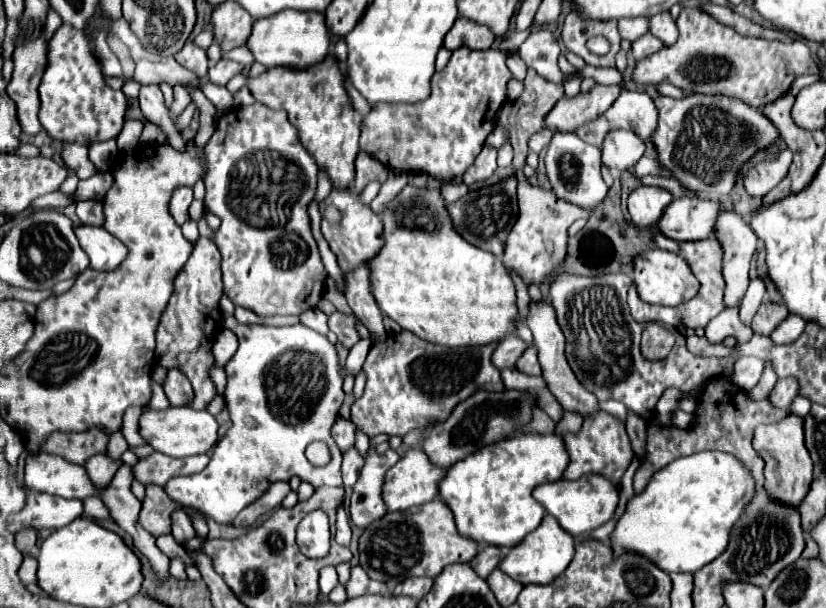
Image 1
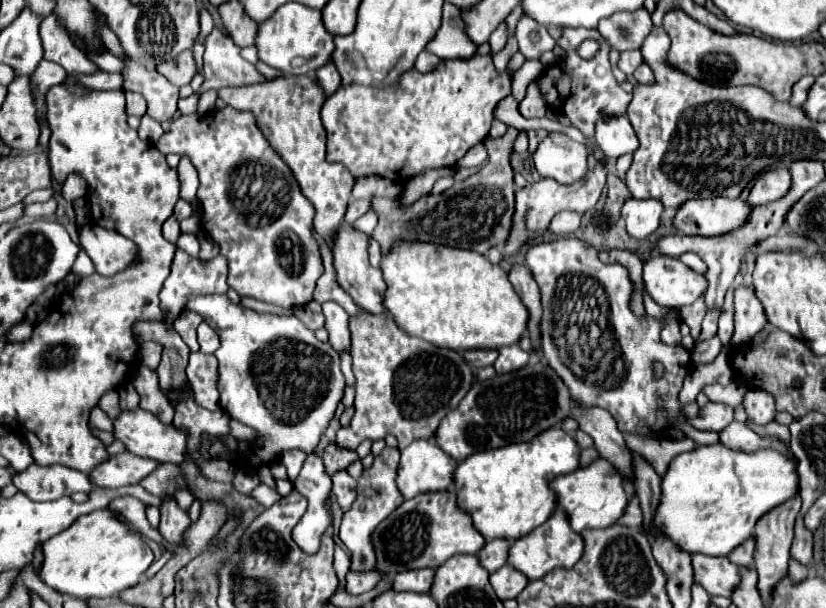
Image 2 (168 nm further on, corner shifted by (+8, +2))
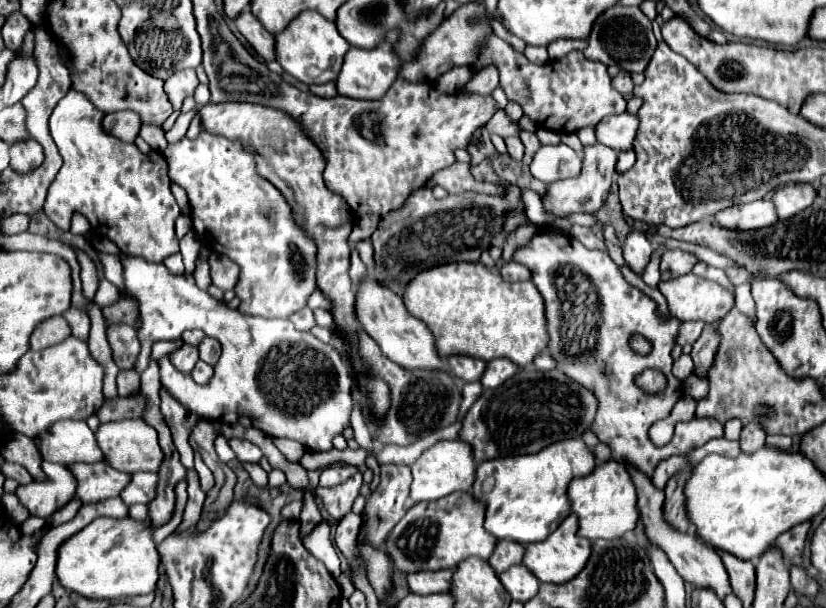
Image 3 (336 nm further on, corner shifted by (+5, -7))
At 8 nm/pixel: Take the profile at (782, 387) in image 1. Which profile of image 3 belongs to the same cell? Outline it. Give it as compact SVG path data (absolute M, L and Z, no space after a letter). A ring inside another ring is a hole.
M751 422L741 430L741 438L739 438L739 446L743 454L751 454L759 448L765 446L765 432L761 428L761 424Z

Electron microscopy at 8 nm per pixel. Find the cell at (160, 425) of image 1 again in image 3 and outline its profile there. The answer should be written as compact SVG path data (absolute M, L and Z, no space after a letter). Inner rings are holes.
M119 420L119 422L101 424L99 430L95 432L95 440L103 452L103 460L119 472L127 472L127 474L157 472L163 460L163 452L161 452L155 428L151 428L143 420Z

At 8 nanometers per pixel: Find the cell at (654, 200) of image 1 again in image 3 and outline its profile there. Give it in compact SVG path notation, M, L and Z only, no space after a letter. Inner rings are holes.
M633 230L623 246L623 258L627 262L627 266L637 274L641 276L645 266L649 264L651 260L651 254L653 254L653 246L649 244L649 240L645 238L645 234L641 230Z

